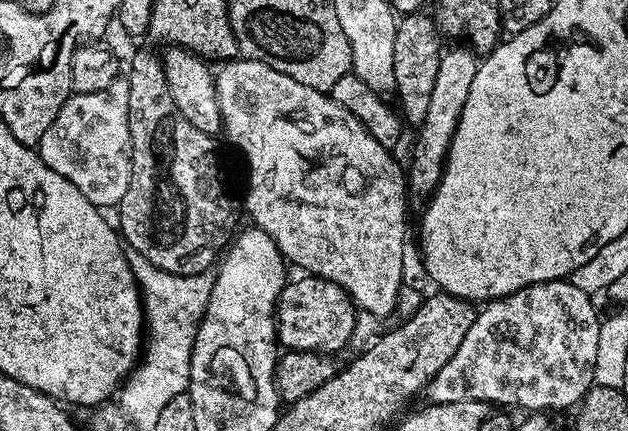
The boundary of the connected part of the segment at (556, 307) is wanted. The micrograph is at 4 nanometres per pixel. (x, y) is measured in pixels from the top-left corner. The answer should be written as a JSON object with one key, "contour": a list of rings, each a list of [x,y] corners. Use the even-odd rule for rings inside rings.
{"contour":[[[570,280],[532,284],[503,298],[487,301],[475,313],[472,328],[468,328],[468,336],[464,336],[460,348],[456,348],[456,356],[452,356],[430,382],[429,401],[486,401],[498,408],[519,406],[522,412],[553,412],[577,407],[595,385],[594,369],[600,366],[596,356],[600,313],[594,301]]]}

